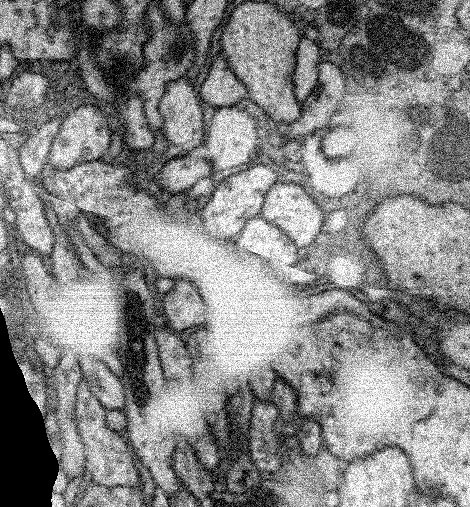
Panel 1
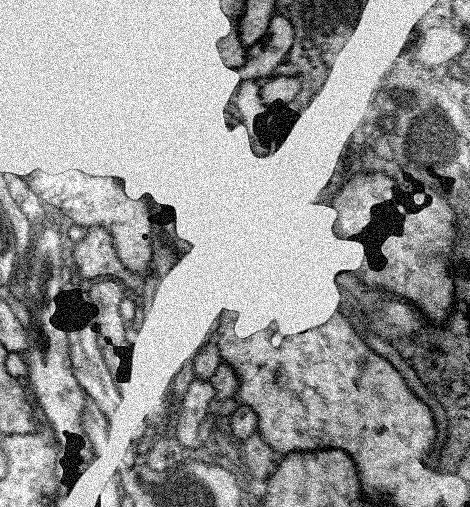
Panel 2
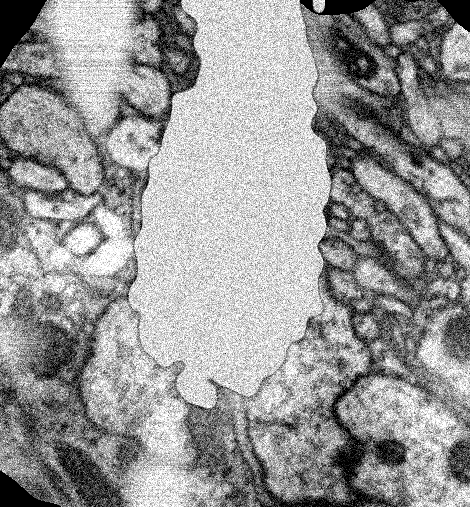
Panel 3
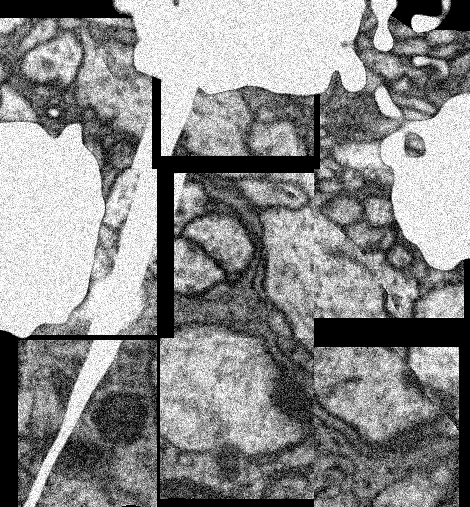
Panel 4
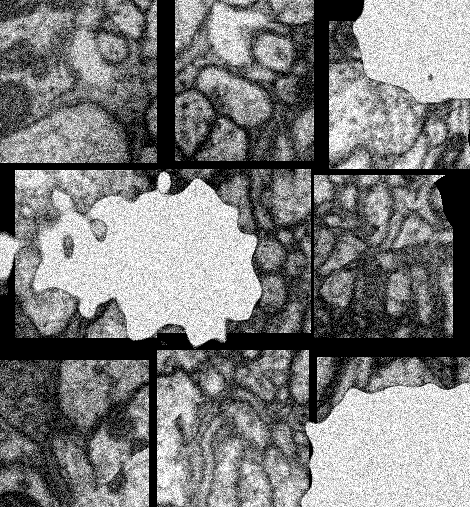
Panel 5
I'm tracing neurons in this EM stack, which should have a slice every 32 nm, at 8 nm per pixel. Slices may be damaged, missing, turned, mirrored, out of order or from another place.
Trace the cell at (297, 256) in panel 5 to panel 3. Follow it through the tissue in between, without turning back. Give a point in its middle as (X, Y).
(359, 230)

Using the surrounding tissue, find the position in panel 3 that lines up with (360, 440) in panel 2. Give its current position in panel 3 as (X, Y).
(316, 414)

